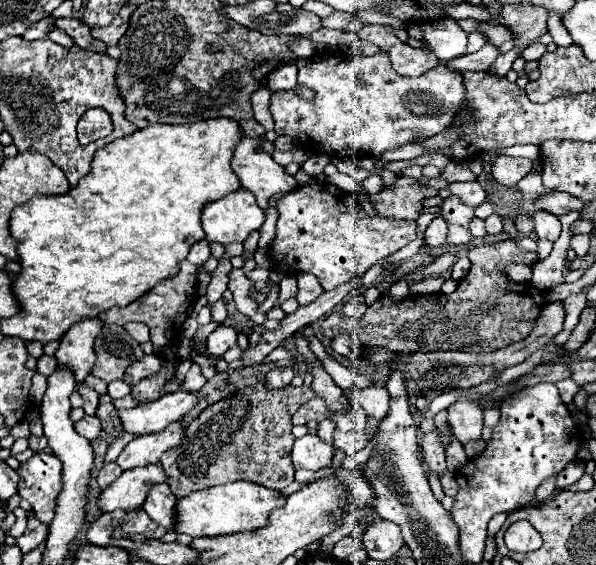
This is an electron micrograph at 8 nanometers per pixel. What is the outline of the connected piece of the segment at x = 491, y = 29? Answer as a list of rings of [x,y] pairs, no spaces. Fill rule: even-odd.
[[[482,22],[480,32],[482,32],[482,34],[486,34],[494,46],[502,46],[504,42],[510,42],[510,40],[512,40],[512,32],[510,32],[506,26],[502,26],[502,24],[490,26],[490,24]]]

